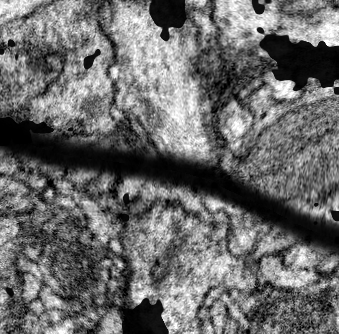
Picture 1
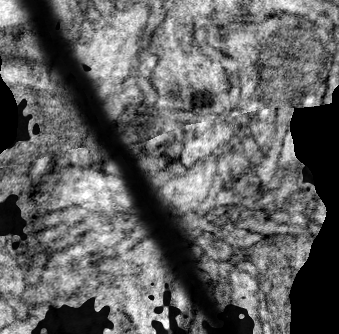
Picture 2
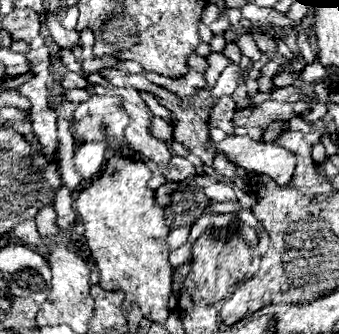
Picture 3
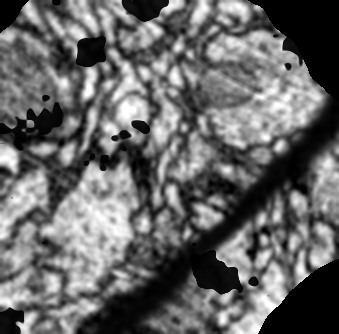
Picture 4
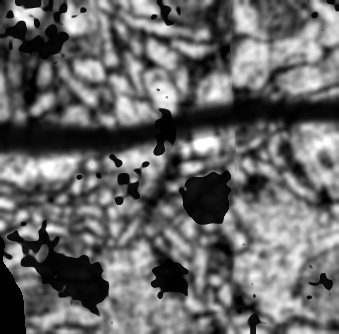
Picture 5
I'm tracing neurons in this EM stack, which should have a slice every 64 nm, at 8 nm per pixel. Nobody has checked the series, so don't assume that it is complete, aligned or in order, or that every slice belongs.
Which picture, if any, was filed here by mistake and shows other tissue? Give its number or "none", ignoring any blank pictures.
none

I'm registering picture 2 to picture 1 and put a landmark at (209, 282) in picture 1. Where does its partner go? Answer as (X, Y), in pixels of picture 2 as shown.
(126, 307)

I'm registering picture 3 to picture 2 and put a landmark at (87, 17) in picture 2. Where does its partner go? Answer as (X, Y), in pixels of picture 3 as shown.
(137, 328)

